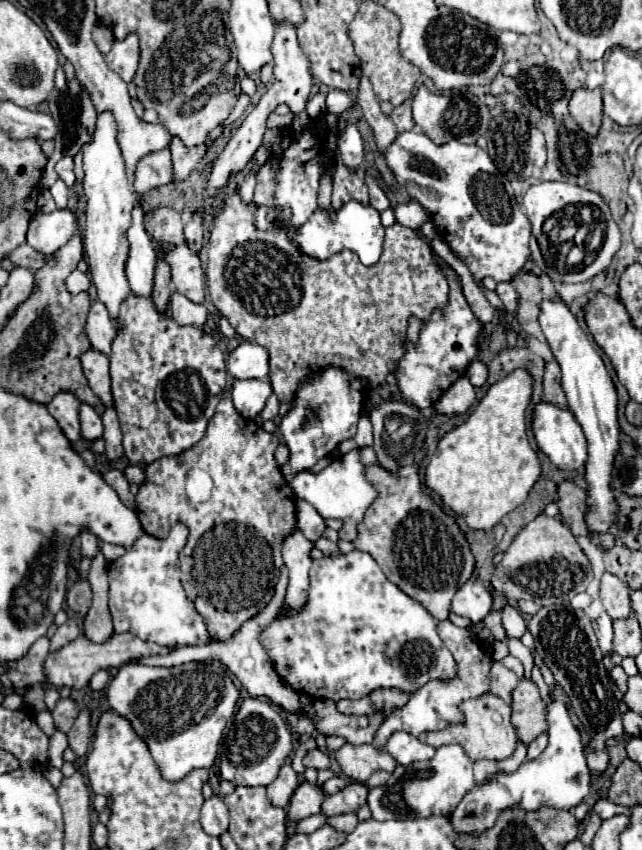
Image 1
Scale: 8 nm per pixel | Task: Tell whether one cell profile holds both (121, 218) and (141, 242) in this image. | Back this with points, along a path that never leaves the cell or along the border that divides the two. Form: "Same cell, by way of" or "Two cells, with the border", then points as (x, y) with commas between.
Two cells, with the border (132, 294), (125, 267), (130, 251), (127, 233), (132, 223), (132, 210), (137, 195)

